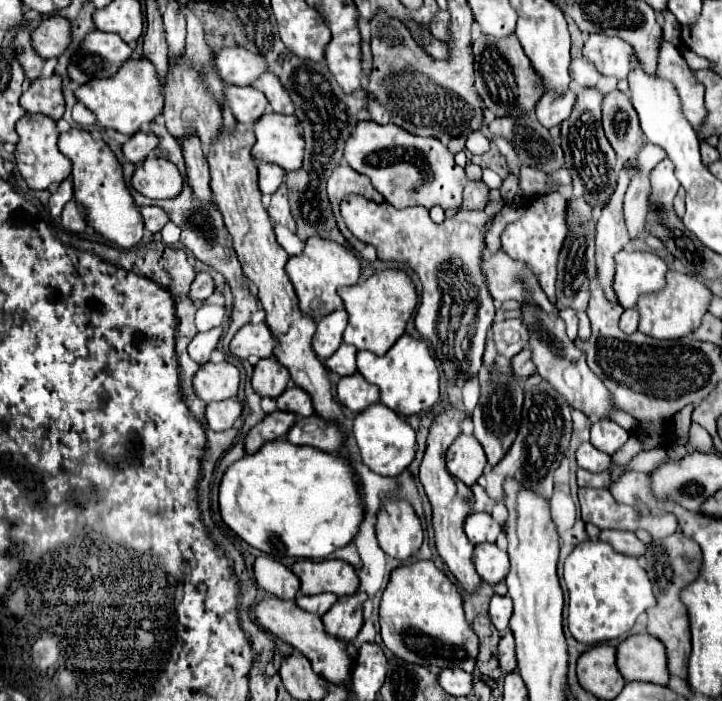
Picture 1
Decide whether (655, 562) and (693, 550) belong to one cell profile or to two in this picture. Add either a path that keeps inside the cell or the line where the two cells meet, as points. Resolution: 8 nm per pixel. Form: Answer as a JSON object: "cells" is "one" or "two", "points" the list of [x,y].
{"cells":"one","points":[[673,555]]}

